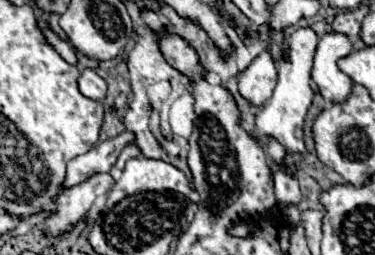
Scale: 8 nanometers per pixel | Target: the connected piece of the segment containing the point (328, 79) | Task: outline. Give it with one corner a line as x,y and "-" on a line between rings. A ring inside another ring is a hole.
328,32
318,40
314,52
312,80
318,84
320,94
330,102
344,102
352,90
352,80
336,66
336,60
352,52
352,44
344,34

